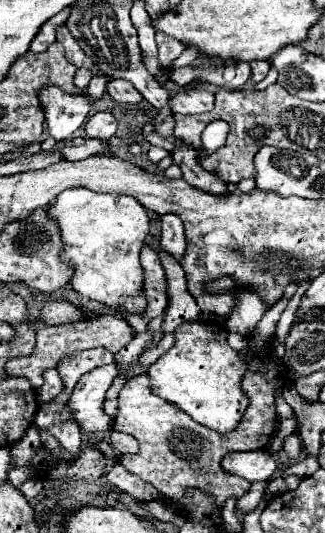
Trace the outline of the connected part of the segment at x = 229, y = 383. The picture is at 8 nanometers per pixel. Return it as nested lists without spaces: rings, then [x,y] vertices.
[[[214,320],[182,322],[182,326],[174,330],[174,346],[146,372],[156,396],[176,404],[196,422],[216,432],[234,430],[248,406],[248,400],[240,390],[240,380],[248,366],[246,362],[240,362],[236,352],[228,346],[226,334],[226,328]]]

